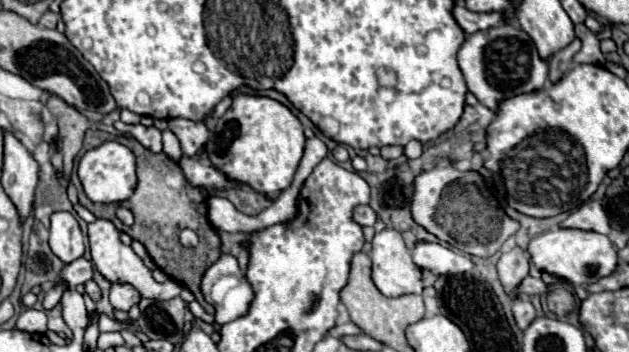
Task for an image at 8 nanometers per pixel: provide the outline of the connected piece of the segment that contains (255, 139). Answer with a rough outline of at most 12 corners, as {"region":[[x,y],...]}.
{"region":[[238,94],[208,162],[276,200],[306,138],[272,98]]}

